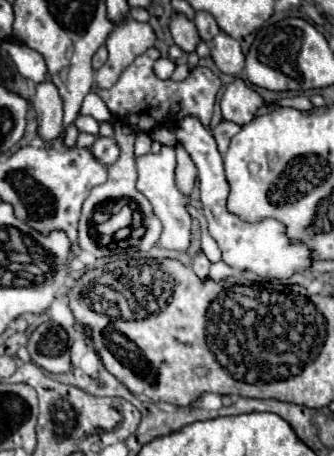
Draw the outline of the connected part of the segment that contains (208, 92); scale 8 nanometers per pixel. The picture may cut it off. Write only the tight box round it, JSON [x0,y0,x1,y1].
[94,47,220,133]

